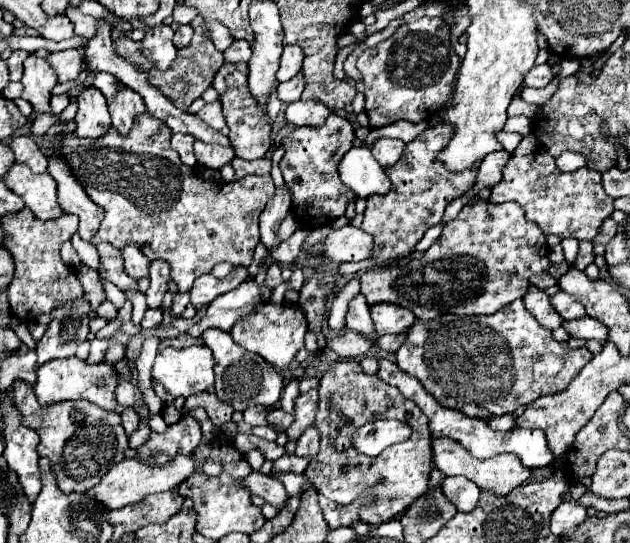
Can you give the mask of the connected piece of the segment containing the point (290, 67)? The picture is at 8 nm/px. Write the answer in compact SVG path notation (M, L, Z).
M284 46L284 54L280 60L280 70L276 74L278 82L286 82L292 76L296 76L300 72L302 66L302 50L300 46Z

